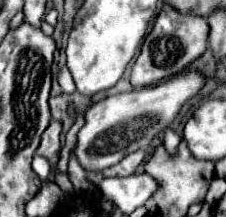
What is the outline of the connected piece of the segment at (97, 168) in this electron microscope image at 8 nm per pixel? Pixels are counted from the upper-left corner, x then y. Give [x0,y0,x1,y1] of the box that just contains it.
[71,70,203,172]

